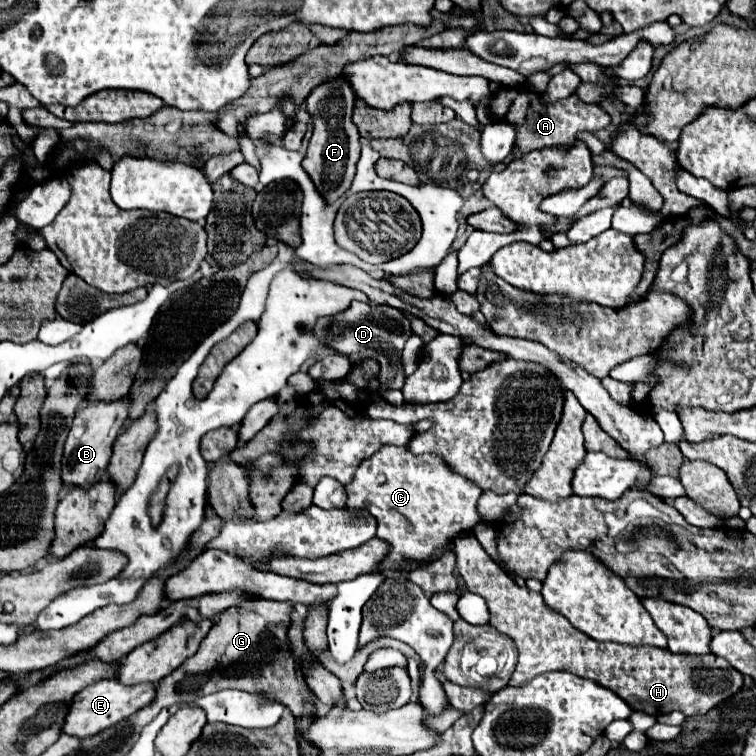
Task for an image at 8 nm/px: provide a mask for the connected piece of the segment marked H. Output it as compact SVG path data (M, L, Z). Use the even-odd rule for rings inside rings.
M473 533L461 535L453 541L453 549L457 553L457 571L463 577L467 591L481 595L491 611L491 625L509 635L517 649L519 649L518 662L516 668L508 682L509 686L519 687L531 681L533 677L547 673L547 671L569 671L579 677L587 677L597 681L599 685L615 691L623 701L629 703L633 711L643 711L643 713L671 713L671 711L683 711L685 715L705 715L709 709L725 701L727 697L735 695L743 687L743 675L729 665L723 657L717 657L713 653L707 655L675 655L669 649L659 649L659 647L629 647L629 645L619 645L619 643L599 643L585 633L577 631L575 627L569 625L565 617L559 613L543 607L543 599L539 593L529 591L527 587L519 587L505 571L499 569L499 565L485 553L485 549L479 545Z

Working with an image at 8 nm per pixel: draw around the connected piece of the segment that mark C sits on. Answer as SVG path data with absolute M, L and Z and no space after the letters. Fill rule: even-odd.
M383 445L383 449L363 459L351 485L345 489L345 507L373 515L377 519L375 537L389 543L389 553L377 573L403 571L407 563L425 563L439 547L449 545L459 533L471 531L479 521L477 501L483 493L479 485L451 471L439 455L413 455L409 447L395 445Z

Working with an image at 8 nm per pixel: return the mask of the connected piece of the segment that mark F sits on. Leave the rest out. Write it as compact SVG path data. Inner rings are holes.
M337 77L333 81L325 81L319 87L315 87L307 97L307 111L313 117L313 137L307 145L307 153L303 159L303 169L307 169L315 189L323 193L327 205L333 205L339 197L347 193L351 187L351 181L355 177L355 163L359 159L361 151L361 137L357 133L357 127L351 121L353 105L355 105L355 93L351 85Z

